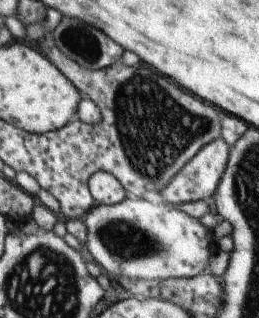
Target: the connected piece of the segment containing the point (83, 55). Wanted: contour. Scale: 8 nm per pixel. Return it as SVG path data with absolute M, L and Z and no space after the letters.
M63 17L50 33L54 46L65 57L89 70L100 70L119 61L123 49L101 31L77 19Z

